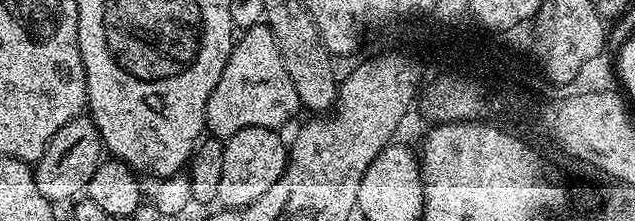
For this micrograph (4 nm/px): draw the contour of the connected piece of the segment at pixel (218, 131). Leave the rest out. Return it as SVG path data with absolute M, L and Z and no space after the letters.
M258 24L244 29L239 35L231 47L225 72L221 72L221 80L217 88L213 88L207 105L206 129L220 140L231 138L237 132L254 126L279 128L290 114L301 110L297 89L276 50L270 28L266 24Z

